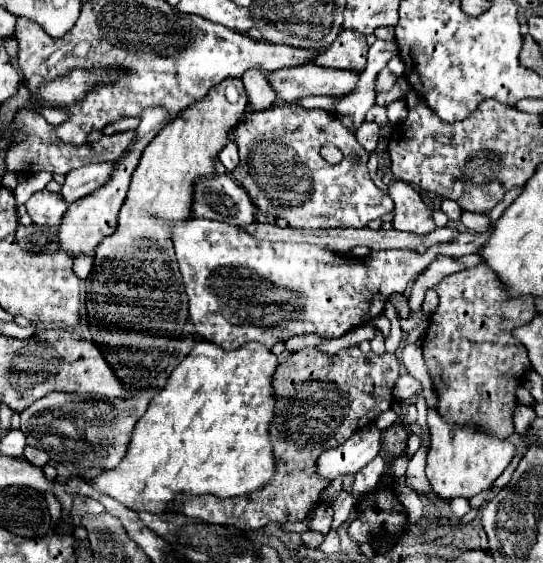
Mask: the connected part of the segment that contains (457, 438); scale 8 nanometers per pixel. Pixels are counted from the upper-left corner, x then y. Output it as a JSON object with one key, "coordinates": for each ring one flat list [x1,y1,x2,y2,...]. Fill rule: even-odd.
{"coordinates":[[429,409,427,413,427,425,431,429,431,447,427,453,427,479,433,487,433,493,441,499,455,499,465,497,471,499,481,491,487,491,493,487,497,477,509,467,515,447,509,441,499,441,493,437,487,437,483,431,461,427,459,425,447,425,443,417]]}

